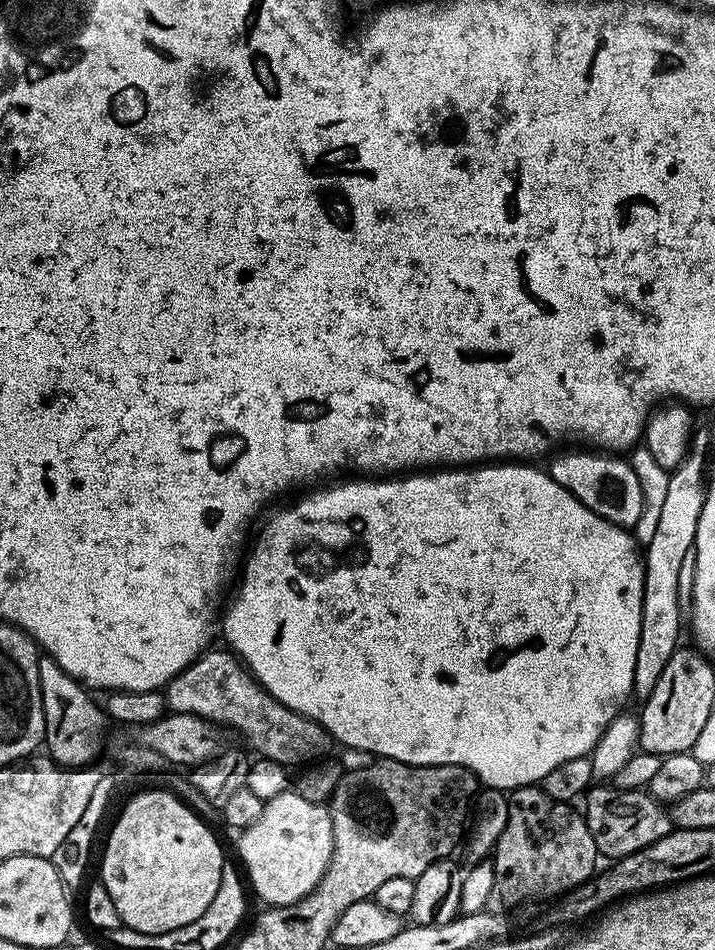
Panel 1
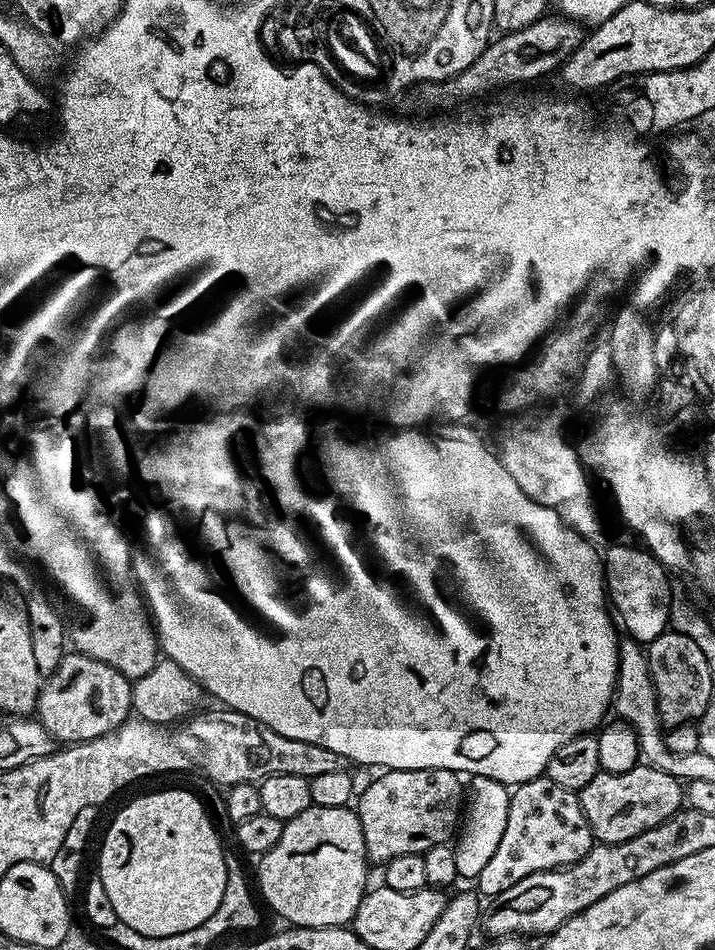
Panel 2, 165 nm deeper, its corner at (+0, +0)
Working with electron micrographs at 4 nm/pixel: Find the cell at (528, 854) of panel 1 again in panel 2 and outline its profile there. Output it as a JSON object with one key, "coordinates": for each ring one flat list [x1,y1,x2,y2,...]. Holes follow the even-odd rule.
{"coordinates":[[545,774,511,789,506,828,502,830,498,848,475,876,474,884,481,897,498,898,510,886,522,882,522,878,530,878,530,874,572,867,586,858,593,846,594,837,582,814,579,795,558,786,558,782,550,782]]}

